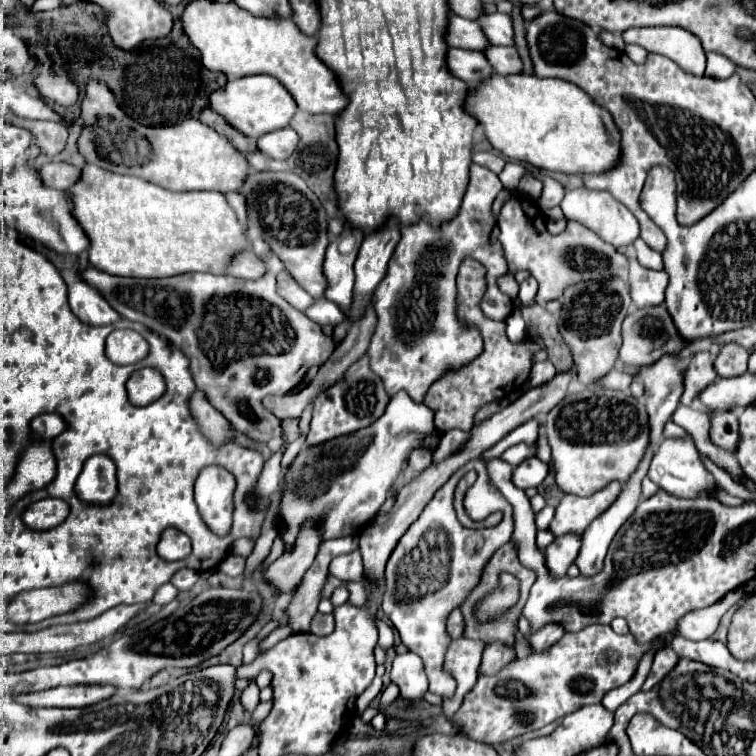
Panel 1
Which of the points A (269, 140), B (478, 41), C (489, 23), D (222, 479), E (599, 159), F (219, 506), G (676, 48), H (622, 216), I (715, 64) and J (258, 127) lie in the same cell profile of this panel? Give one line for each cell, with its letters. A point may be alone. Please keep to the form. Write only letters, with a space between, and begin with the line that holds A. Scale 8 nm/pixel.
A
B
C
D F
E
G
H
I
J

